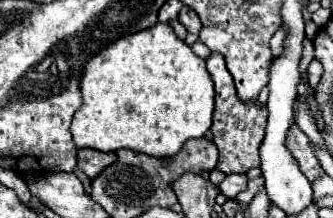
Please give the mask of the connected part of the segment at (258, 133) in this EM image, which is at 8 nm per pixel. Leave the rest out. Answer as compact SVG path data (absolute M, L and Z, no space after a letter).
M212 53L206 61L206 67L216 87L216 107L214 107L214 123L212 123L214 143L220 151L216 169L228 175L228 173L246 173L252 167L260 167L258 151L260 151L260 143L264 141L264 131L266 131L266 119L268 119L266 105L260 105L258 101L242 101L236 95L234 79L228 73L222 55Z

